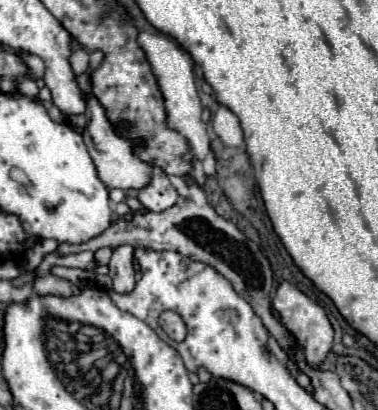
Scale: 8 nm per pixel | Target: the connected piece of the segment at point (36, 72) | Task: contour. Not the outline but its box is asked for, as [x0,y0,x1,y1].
[20,53,44,79]

